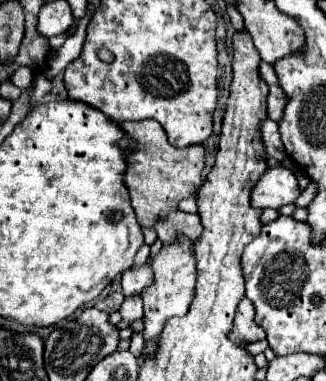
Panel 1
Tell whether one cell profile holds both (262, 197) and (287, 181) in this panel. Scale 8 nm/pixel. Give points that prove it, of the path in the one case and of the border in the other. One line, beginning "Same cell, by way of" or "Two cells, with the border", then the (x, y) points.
Same cell, by way of (263, 198), (281, 190)

